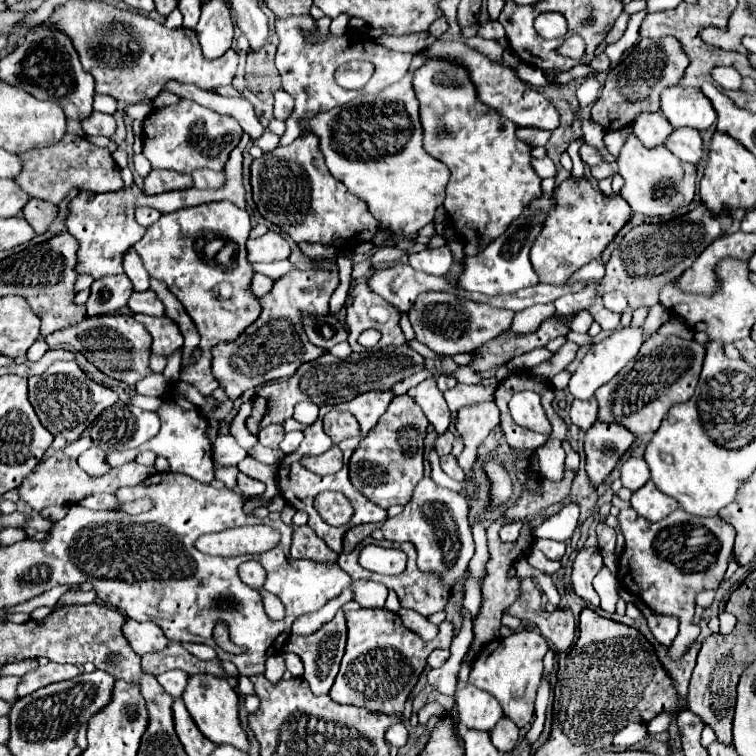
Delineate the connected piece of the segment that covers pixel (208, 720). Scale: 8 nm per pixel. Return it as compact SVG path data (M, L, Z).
M213 674L189 676L187 688L183 692L183 700L185 700L185 706L191 714L191 718L195 720L197 728L203 732L203 736L207 736L215 744L231 744L231 746L247 752L247 748L249 748L247 734L241 730L241 722L239 722L239 698L237 698L237 692L229 686L229 682L225 678L213 676Z

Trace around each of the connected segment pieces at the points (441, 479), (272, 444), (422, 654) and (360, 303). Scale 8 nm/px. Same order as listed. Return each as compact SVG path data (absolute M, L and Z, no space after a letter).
M431 452L431 456L429 456L429 462L431 462L431 478L433 478L433 480L435 480L439 486L451 488L451 490L455 490L455 492L461 492L461 490L463 490L463 482L457 482L449 478L445 472L441 470L441 466L439 466L439 456L437 456L435 452Z
M271 424L271 426L263 428L257 436L259 436L259 442L263 446L267 446L267 448L279 448L279 442L283 440L285 430L283 430L281 424Z
M359 608L345 612L347 620L347 648L341 660L341 670L335 678L333 690L329 696L337 704L363 706L371 712L381 714L401 714L407 696L419 680L419 674L427 666L427 656L441 648L449 650L453 640L453 624L441 622L439 634L435 640L425 642L417 634L409 632L401 618L385 608L369 610Z
M365 282L355 284L347 304L347 328L349 328L349 344L353 352L363 352L365 348L357 342L359 334L367 328L379 330L383 336L375 350L381 350L385 346L401 346L405 344L405 336L399 328L399 310L393 308L389 302L385 302L381 296L369 290Z

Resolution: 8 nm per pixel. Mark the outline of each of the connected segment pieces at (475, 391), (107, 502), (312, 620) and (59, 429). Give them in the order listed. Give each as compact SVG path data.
M457 384L455 388L443 392L447 406L451 410L451 414L455 414L461 406L465 404L473 404L473 402L481 402L481 400L493 400L493 392L495 392L497 384L483 388L483 386L467 386L467 384Z
M93 494L93 496L83 498L79 504L81 504L81 506L85 506L85 508L103 510L103 508L115 508L117 500L113 498L113 494Z
M343 590L343 592L341 592L341 596L337 596L337 598L329 600L329 602L327 602L319 612L299 616L299 618L293 622L293 634L309 636L311 632L317 632L317 630L319 630L319 626L327 624L327 622L335 616L335 612L337 612L345 602L349 602L351 598L353 598L351 590Z
M55 362L47 372L29 378L29 400L41 424L53 436L63 436L67 442L73 442L105 408L117 402L117 392L89 380L75 362Z

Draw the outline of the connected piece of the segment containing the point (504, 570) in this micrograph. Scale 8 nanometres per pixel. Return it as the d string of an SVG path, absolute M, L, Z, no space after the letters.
M503 518L495 520L489 528L487 528L487 538L489 538L489 552L491 552L491 560L487 564L487 576L485 576L485 582L483 582L483 600L481 600L481 610L475 618L475 638L473 638L473 648L471 652L467 654L467 660L471 662L475 658L475 654L479 652L479 648L495 638L499 638L499 628L501 628L501 616L503 616L503 610L507 606L511 606L517 598L519 598L519 592L521 592L521 584L519 584L519 578L509 578L509 570L511 566L519 560L519 558L525 558L529 556L531 552L531 546L533 546L533 528L523 522L523 530L521 530L521 536L517 542L503 542L499 538L499 528L503 526Z

